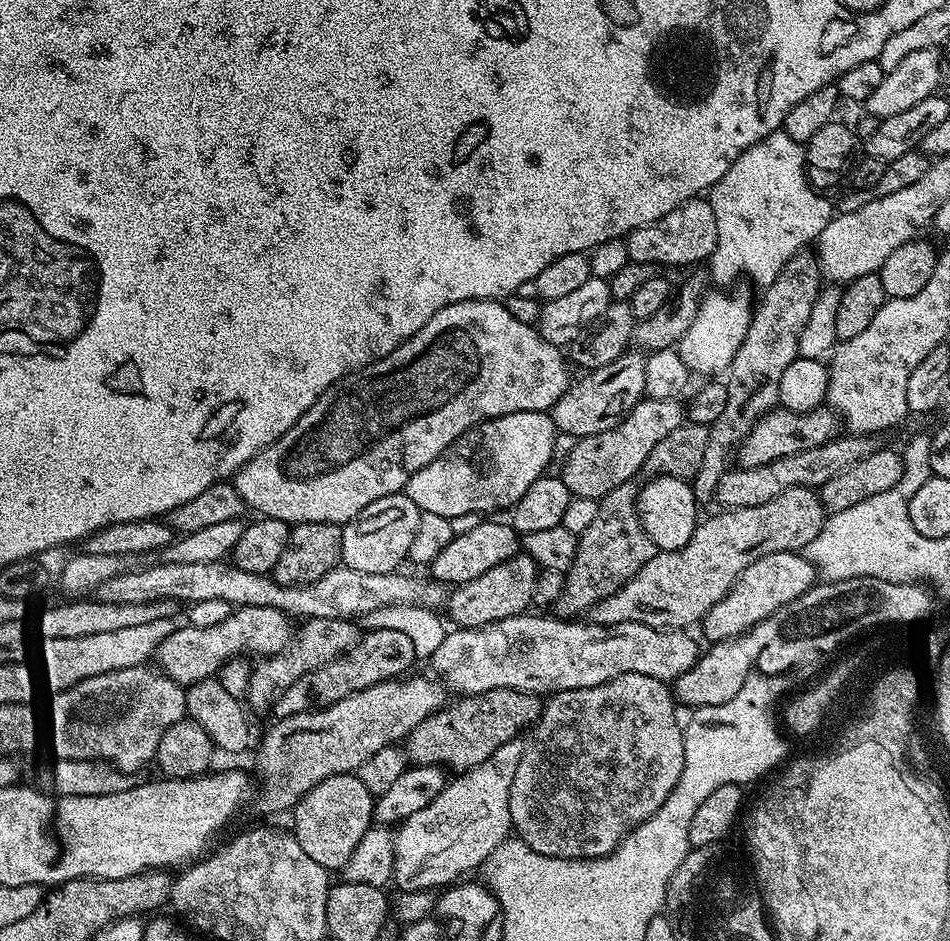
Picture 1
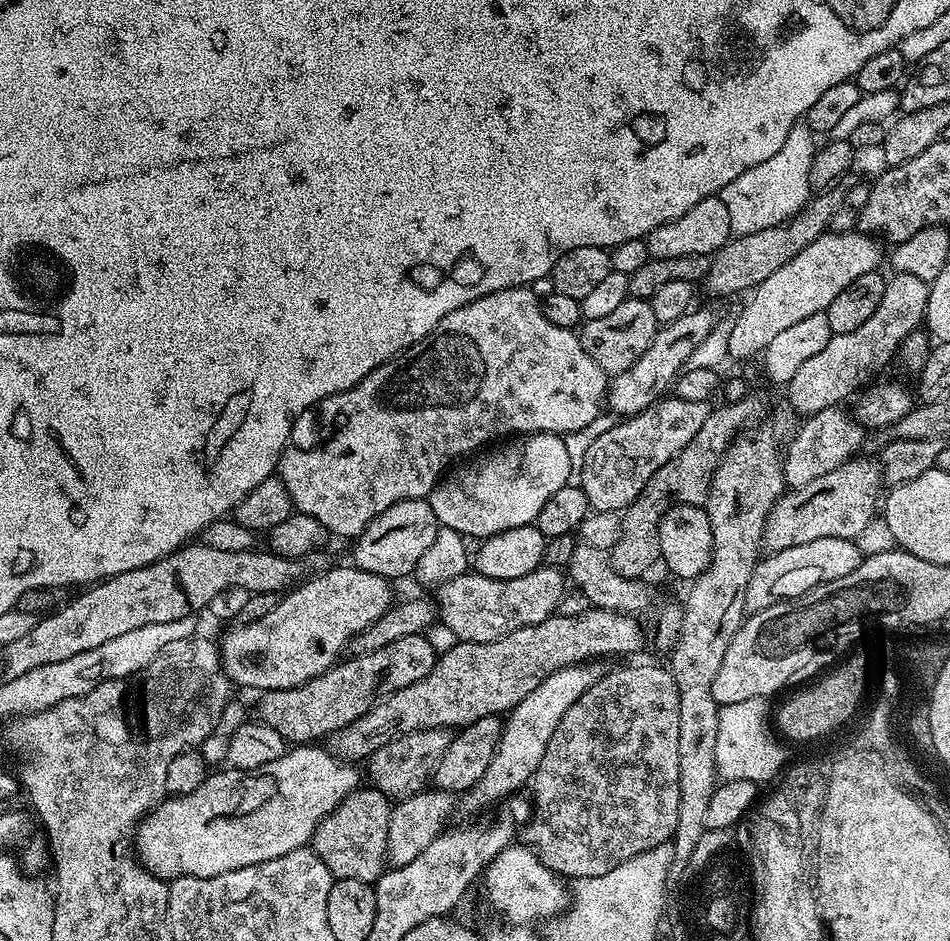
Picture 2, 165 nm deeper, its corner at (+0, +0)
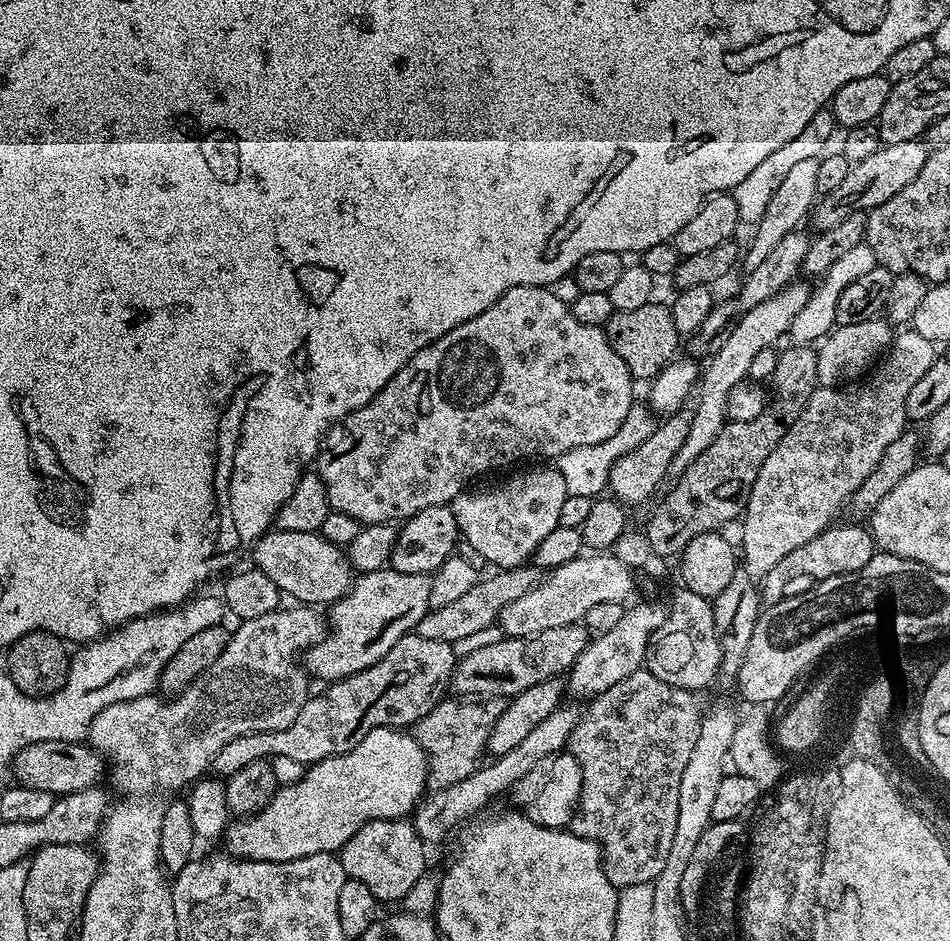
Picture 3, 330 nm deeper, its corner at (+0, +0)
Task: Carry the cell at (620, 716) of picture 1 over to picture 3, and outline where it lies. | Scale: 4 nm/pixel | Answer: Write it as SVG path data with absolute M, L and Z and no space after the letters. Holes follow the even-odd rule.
M641 670L630 674L630 678L622 678L622 682L610 686L610 690L602 690L598 695L591 697L589 704L592 705L588 709L586 707L583 709L580 721L576 723L570 734L566 748L582 770L580 800L576 803L576 813L572 816L570 828L576 835L594 840L600 845L604 857L604 873L617 890L639 884L651 884L658 878L658 874L662 874L662 865L670 854L670 841L674 839L674 826L678 826L678 786L682 782L682 770L686 770L686 762L690 762L690 754L694 750L694 745L698 743L702 707L700 708L696 699L697 697L686 689L670 686L662 682L662 678L654 678L652 672Z

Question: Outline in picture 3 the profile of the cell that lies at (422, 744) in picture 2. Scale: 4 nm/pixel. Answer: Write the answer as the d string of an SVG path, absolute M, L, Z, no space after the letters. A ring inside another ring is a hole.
M445 698L440 701L426 718L411 725L410 734L422 746L428 759L428 788L437 792L446 786L470 778L481 767L486 756L490 720L484 717L483 703L472 698ZM481 759L481 760L480 760Z

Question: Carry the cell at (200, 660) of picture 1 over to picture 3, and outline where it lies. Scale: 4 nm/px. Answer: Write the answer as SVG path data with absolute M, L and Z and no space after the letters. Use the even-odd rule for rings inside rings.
M390 566L357 575L352 588L331 605L330 631L303 653L302 663L309 677L323 682L344 680L378 662L432 608L430 602L431 575L402 574Z

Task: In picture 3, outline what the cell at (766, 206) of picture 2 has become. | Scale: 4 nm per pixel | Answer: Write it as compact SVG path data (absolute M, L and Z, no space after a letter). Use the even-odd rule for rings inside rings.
M825 110L814 114L814 118L810 118L806 130L802 130L802 134L798 134L798 138L793 138L791 142L786 142L786 146L774 150L774 154L769 154L747 178L742 178L742 182L738 182L738 186L733 188L730 193L738 206L741 225L757 225L759 220L763 218L763 214L766 213L770 198L774 196L778 186L785 181L786 174L789 174L799 161L823 157L826 152L824 147L831 142L835 132L838 132L838 125L831 111Z

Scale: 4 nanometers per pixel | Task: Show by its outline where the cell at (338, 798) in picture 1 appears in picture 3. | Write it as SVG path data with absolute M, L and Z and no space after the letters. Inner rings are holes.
M411 819L367 820L340 848L338 855L345 877L362 882L362 886L368 887L377 902L400 902L416 879L425 875L424 848L426 842Z

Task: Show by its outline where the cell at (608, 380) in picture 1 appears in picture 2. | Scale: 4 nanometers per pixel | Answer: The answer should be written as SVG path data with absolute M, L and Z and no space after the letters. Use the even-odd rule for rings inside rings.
M698 308L689 310L685 316L678 318L678 322L657 327L654 342L648 347L646 354L642 354L642 358L638 358L638 362L634 362L630 370L611 377L606 404L617 417L627 418L646 410L667 393L664 392L667 388L669 391L673 387L676 377L684 371L684 363L690 358L690 354L702 342L706 342L706 336L718 324L714 309Z

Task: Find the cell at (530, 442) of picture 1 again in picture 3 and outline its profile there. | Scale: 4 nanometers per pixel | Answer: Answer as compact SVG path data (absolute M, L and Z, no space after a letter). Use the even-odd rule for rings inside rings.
M556 466L550 468L532 468L529 472L520 472L485 492L465 490L452 499L450 505L456 524L460 528L460 536L484 560L496 564L497 569L507 570L527 565L535 557L542 538L550 534L550 530L560 527L562 502L566 502L568 492L566 484Z

